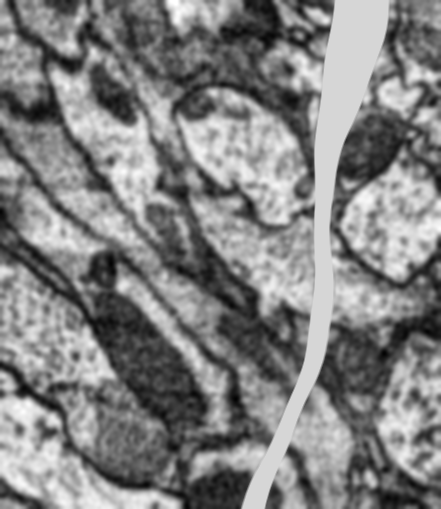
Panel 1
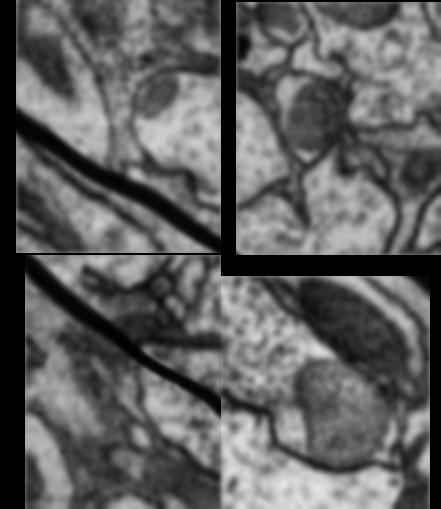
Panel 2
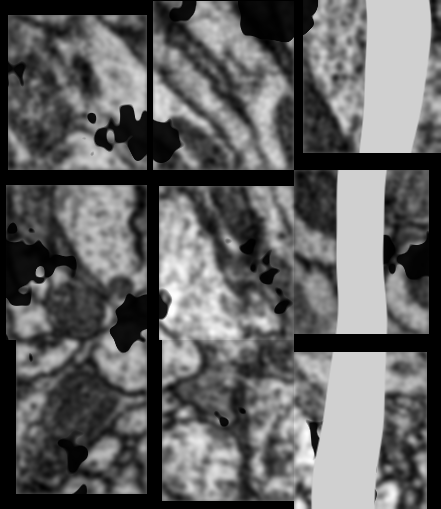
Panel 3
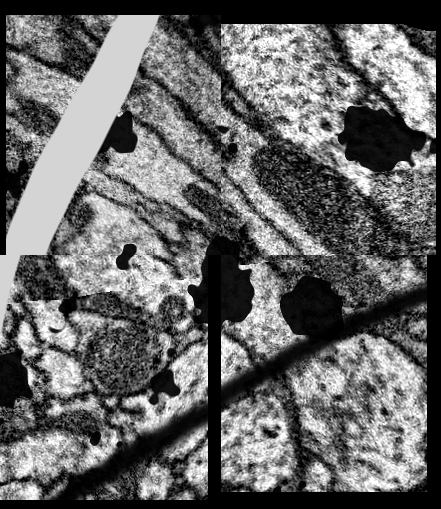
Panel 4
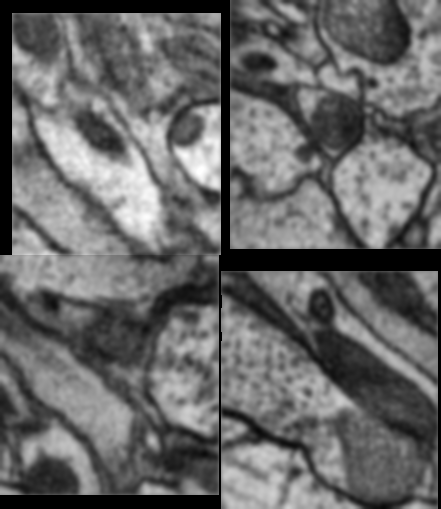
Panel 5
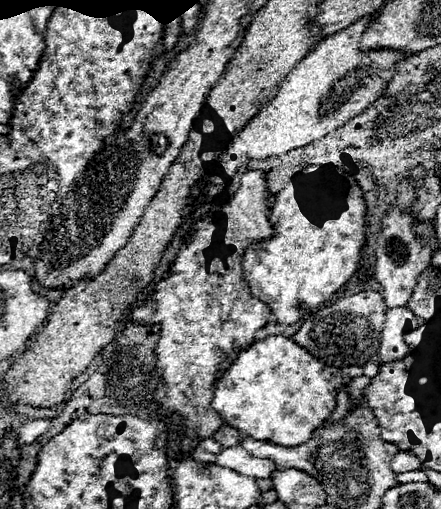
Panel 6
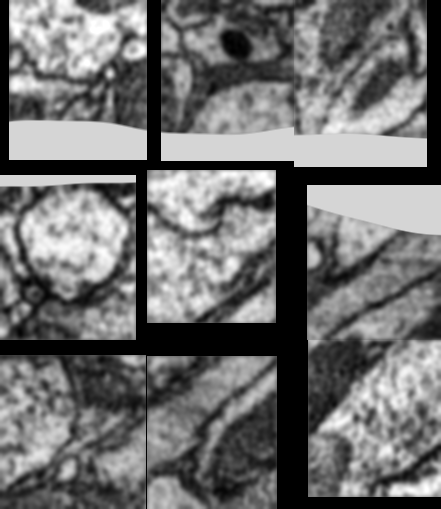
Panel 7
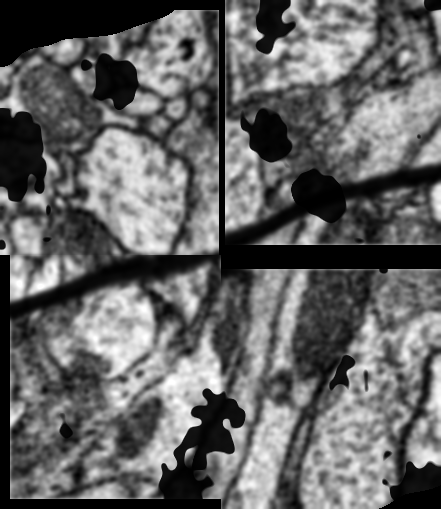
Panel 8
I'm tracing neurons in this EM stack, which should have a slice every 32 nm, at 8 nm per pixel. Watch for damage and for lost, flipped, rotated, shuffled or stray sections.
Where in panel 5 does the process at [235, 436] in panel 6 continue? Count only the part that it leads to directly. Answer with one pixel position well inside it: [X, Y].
[413, 235]

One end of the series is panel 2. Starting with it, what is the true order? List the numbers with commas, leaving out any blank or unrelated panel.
2, 7, 6, 5, 1, 8, 4, 3

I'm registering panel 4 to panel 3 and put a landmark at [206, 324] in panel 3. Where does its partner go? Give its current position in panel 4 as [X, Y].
[274, 324]

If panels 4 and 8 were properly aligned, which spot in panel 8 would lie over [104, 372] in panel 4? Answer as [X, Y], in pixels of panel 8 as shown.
[61, 237]

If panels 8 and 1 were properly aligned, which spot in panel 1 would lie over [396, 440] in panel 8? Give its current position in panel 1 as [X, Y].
[13, 364]

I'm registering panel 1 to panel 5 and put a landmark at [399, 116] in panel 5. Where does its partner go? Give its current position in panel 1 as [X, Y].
[440, 142]

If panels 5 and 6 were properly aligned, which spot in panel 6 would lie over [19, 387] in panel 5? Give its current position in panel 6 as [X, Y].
[69, 286]

